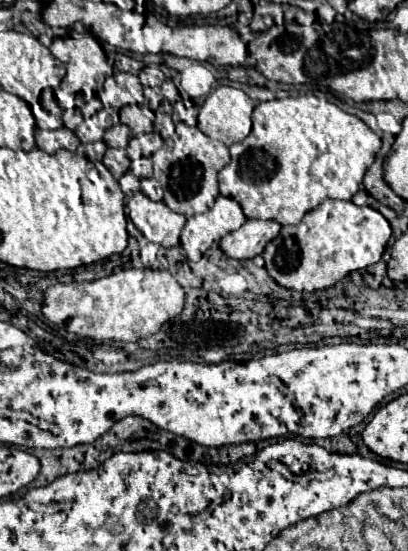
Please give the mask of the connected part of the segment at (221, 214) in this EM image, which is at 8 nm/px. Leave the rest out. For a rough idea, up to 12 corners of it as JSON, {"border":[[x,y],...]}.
{"border":[[216,197],[210,211],[188,217],[180,245],[188,261],[246,223],[242,207]]}

